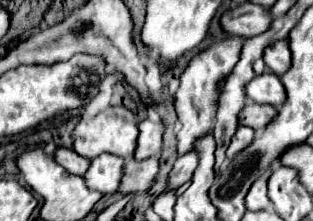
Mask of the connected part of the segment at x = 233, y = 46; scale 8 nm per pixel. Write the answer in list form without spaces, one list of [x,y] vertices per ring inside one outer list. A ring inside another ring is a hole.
[[[213,43],[211,47],[207,47],[205,51],[197,53],[187,69],[181,75],[181,85],[175,93],[175,109],[177,109],[177,117],[183,123],[181,131],[177,133],[177,152],[180,156],[189,153],[193,149],[193,141],[201,135],[211,133],[211,125],[215,119],[215,109],[217,109],[217,99],[219,99],[219,91],[217,91],[217,83],[223,77],[229,77],[231,69],[235,67],[235,63],[239,61],[241,55],[241,47],[243,43]]]

